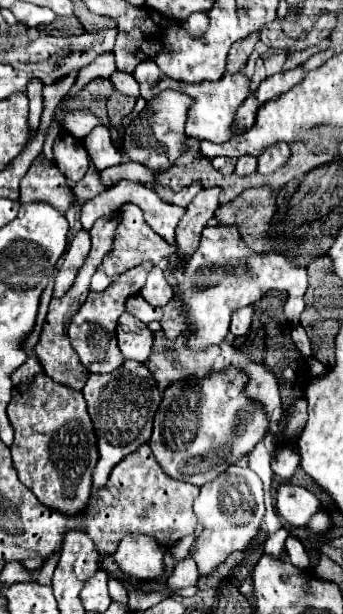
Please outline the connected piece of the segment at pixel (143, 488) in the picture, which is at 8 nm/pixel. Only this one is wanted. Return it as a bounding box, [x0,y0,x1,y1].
[85,444,197,556]

